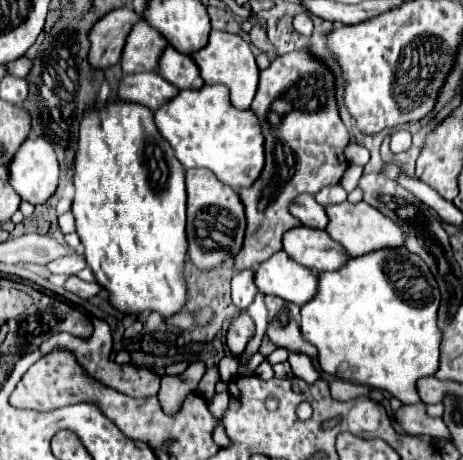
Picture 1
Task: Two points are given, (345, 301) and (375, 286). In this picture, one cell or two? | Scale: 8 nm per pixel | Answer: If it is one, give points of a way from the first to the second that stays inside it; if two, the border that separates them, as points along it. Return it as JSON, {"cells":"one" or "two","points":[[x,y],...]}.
{"cells":"one","points":[[366,302]]}

